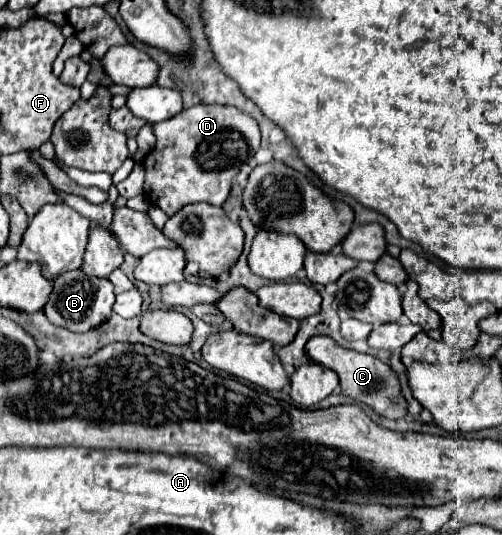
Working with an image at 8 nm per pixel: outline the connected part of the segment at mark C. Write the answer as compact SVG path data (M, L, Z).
M311 337L305 345L305 351L307 351L307 357L311 357L311 361L315 361L327 369L333 369L339 375L343 395L369 405L375 413L379 413L387 419L401 419L407 413L407 401L401 395L399 377L387 363L379 361L373 355L345 349L345 347L337 345L335 341L331 341L329 337Z

